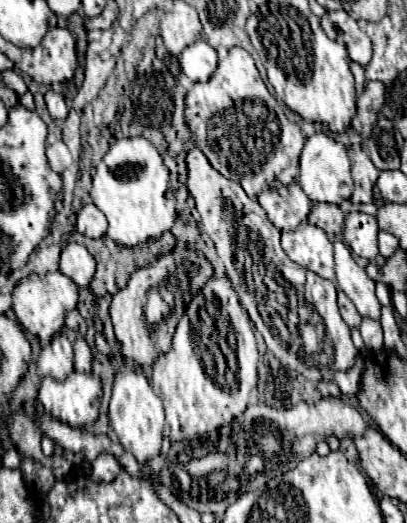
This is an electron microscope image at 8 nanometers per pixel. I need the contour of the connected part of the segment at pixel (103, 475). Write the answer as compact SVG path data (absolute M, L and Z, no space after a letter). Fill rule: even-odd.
M107 452L99 454L99 456L93 460L91 468L93 468L91 478L95 478L97 482L111 482L111 480L115 480L115 478L119 476L119 472L123 470L121 464L119 464L119 458L113 456L113 454L107 454Z

